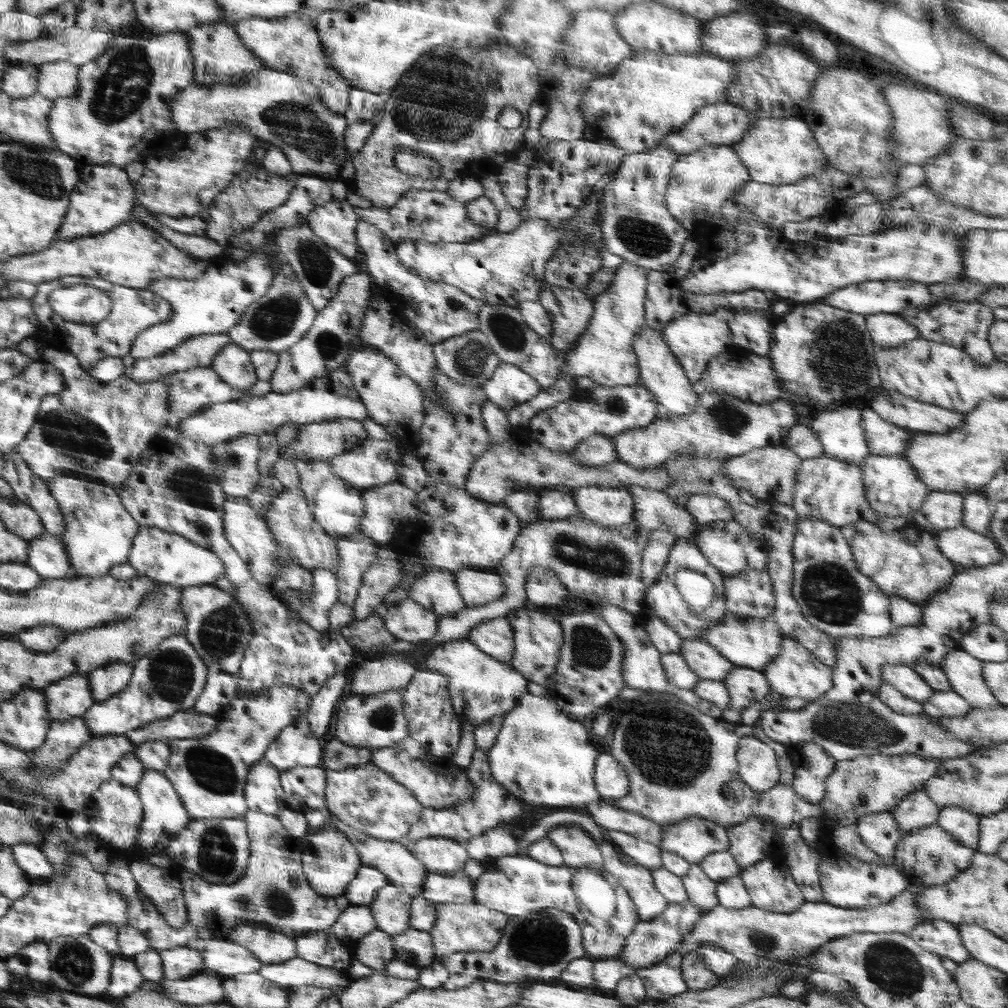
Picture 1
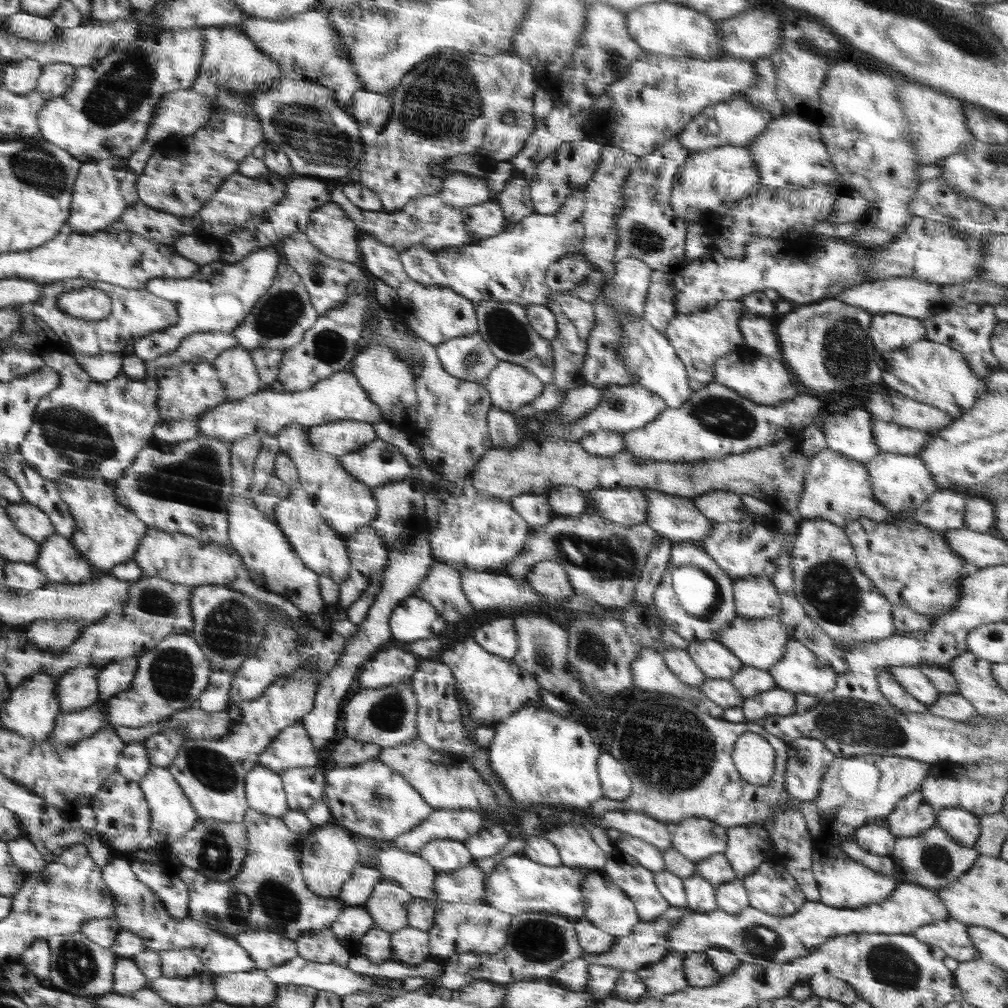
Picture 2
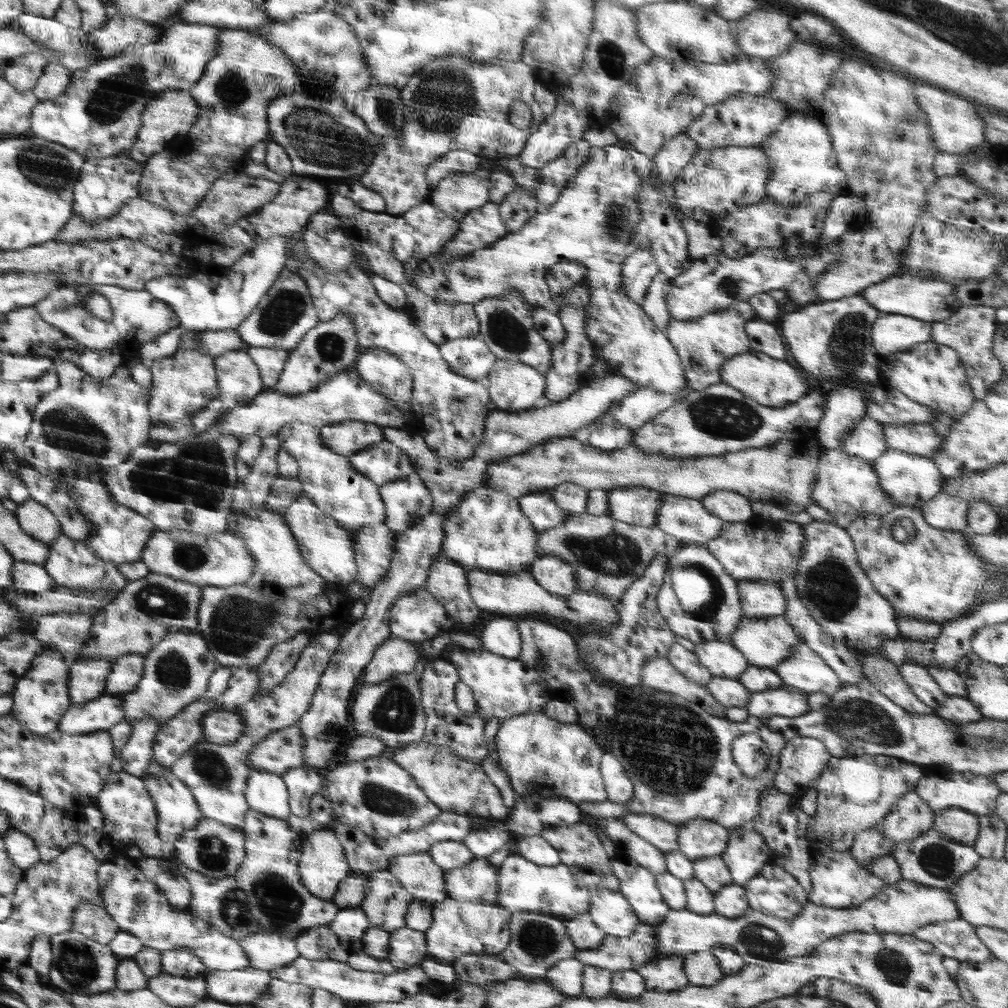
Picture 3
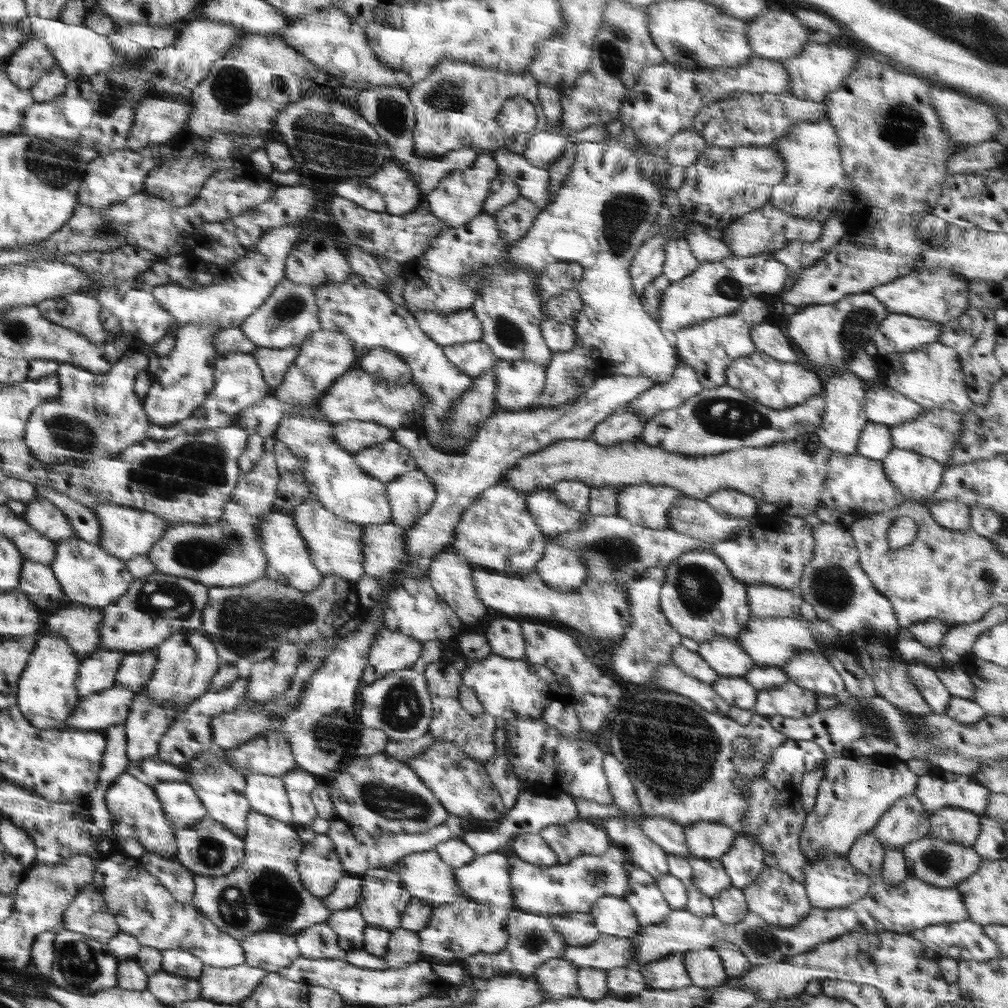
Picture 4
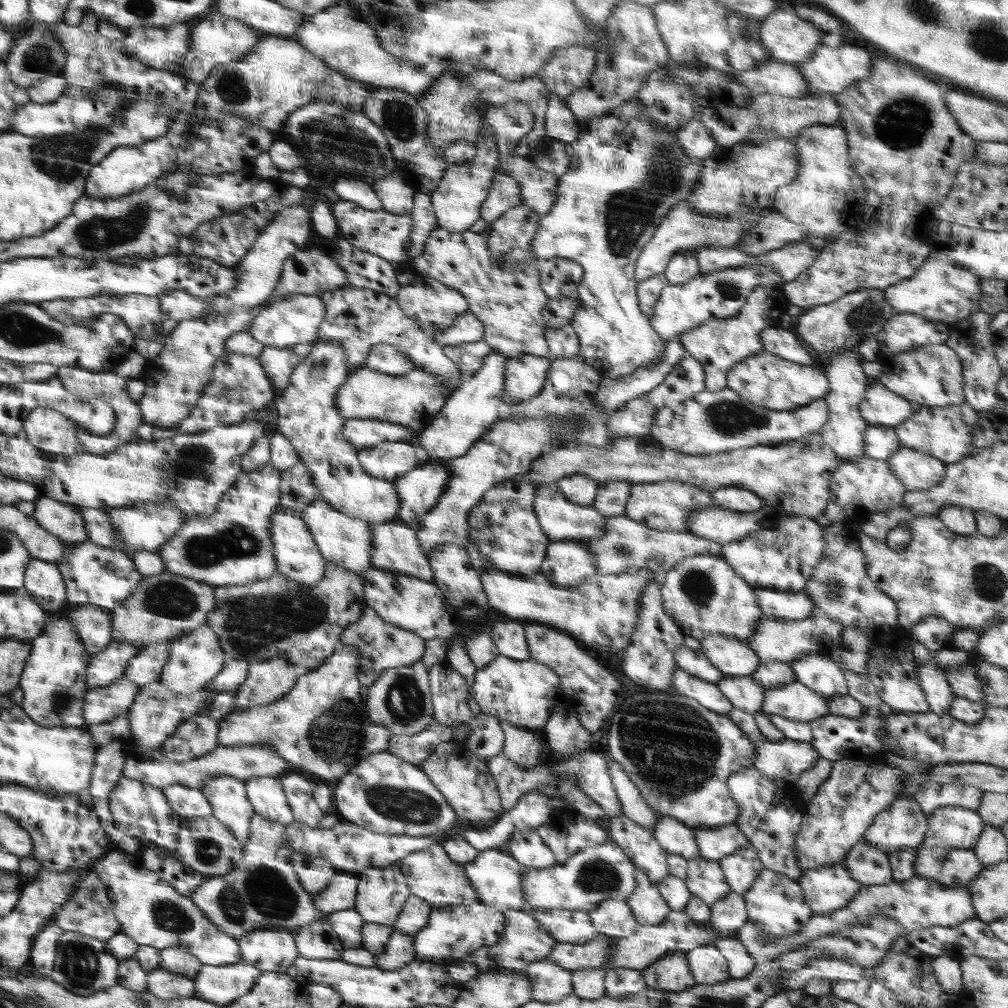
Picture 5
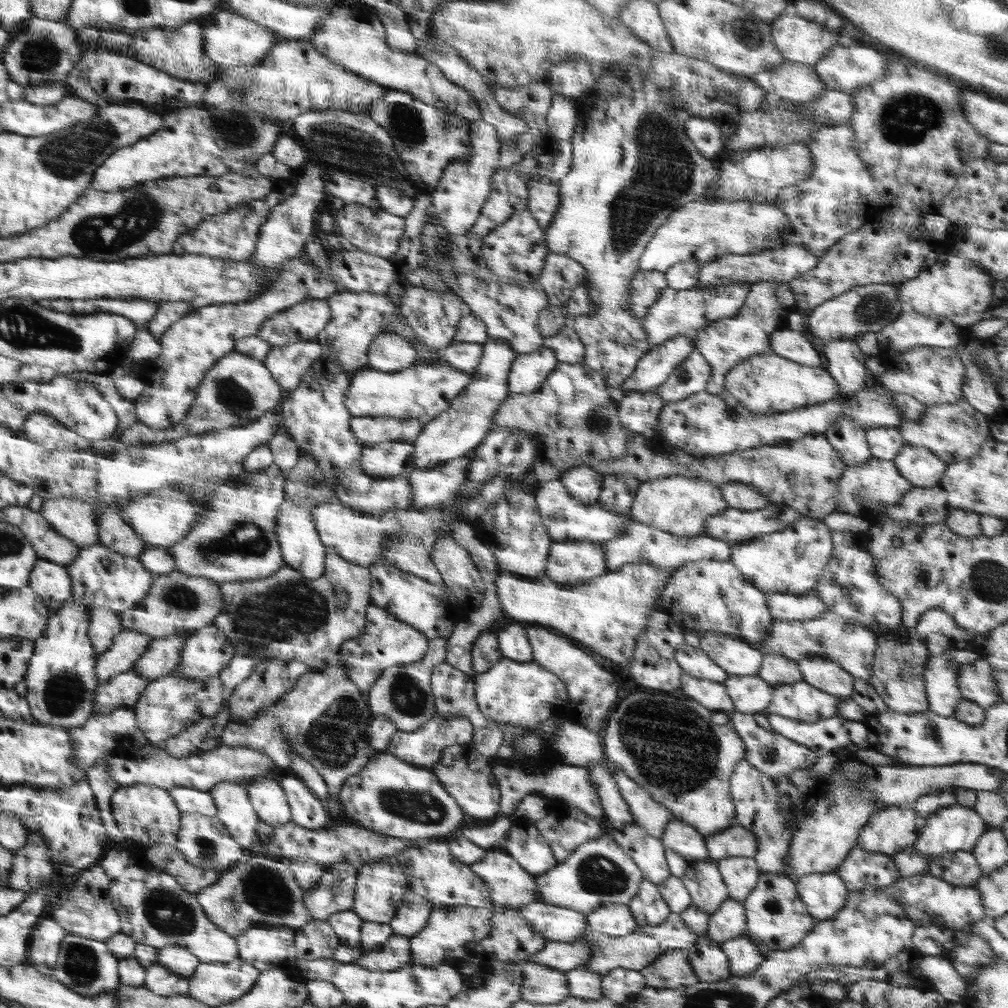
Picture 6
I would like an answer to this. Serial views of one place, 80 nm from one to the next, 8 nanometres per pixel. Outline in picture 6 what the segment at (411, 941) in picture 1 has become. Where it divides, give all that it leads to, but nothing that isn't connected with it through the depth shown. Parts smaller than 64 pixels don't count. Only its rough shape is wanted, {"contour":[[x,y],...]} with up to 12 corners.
{"contour":[[393,935],[378,951],[362,952],[355,965],[371,971],[402,968],[408,937]]}

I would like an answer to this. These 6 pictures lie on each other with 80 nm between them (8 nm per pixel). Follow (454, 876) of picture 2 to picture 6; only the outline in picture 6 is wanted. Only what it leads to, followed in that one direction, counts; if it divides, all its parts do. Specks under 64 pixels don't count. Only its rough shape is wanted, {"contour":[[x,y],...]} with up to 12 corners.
{"contour":[[491,849],[472,873],[493,909],[538,900],[534,875],[502,849]]}

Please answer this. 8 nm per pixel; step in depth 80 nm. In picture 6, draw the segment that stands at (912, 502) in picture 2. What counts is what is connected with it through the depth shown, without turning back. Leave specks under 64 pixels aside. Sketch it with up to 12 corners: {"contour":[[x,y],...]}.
{"contour":[[902,447],[892,463],[914,487],[938,484],[948,466],[928,448]]}

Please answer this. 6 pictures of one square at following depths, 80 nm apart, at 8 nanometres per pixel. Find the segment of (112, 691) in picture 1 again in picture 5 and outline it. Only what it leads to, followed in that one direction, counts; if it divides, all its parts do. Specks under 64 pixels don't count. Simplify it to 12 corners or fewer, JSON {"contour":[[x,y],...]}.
{"contour":[[171,641],[148,644],[123,676],[140,688],[156,683],[170,660]]}

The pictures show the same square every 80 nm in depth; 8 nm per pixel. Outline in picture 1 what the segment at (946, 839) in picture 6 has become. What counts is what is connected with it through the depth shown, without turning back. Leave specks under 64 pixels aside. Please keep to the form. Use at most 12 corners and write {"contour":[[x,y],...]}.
{"contour":[[964,807],[940,809],[936,823],[959,843],[977,848],[978,815]]}

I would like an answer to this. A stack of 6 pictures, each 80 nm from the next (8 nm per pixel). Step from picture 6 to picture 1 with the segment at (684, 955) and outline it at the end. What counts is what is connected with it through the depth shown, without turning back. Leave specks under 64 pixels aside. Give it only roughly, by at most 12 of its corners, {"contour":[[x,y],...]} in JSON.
{"contour":[[677,950],[655,965],[635,970],[649,1000],[687,991]]}

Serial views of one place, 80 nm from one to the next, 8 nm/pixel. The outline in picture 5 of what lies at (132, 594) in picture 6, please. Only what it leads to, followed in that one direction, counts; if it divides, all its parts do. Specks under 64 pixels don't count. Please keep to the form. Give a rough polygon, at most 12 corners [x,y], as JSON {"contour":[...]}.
{"contour":[[69,545],[68,602],[112,611],[145,578],[131,554]]}

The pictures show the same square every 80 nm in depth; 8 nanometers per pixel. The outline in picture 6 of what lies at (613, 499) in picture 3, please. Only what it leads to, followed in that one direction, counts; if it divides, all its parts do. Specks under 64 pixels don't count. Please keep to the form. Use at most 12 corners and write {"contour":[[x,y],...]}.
{"contour":[[676,475],[640,483],[629,516],[702,536],[721,487]]}

